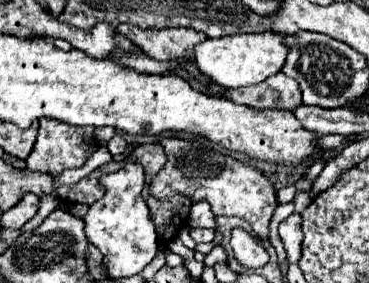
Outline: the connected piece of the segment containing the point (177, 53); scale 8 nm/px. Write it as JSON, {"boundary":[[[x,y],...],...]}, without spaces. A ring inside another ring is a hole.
{"boundary":[[[128,23],[118,25],[118,31],[128,37],[146,55],[158,61],[170,59],[190,59],[194,45],[208,39],[204,33],[194,29],[140,29]]]}

